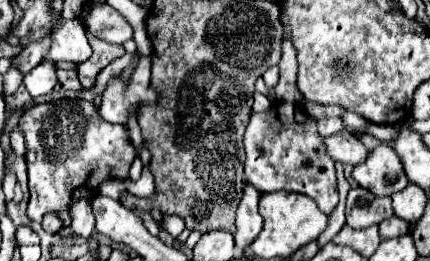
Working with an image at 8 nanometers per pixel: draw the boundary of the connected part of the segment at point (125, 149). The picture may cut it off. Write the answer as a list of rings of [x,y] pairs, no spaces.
[[[60,99],[54,103],[34,105],[24,111],[18,127],[26,139],[30,185],[26,215],[32,221],[42,221],[44,213],[56,211],[68,227],[70,205],[82,197],[92,199],[104,179],[128,179],[128,169],[136,157],[126,127],[102,121],[96,115],[94,103],[88,101]]]

